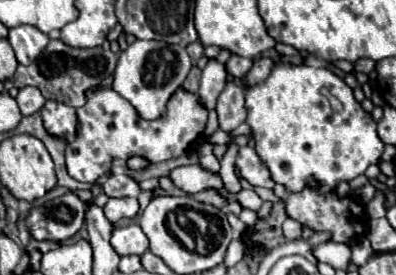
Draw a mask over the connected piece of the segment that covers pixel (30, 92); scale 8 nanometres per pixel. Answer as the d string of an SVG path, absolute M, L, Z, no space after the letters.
M23 87L23 89L19 89L17 103L19 103L19 109L23 115L33 115L45 105L45 97L35 87Z

